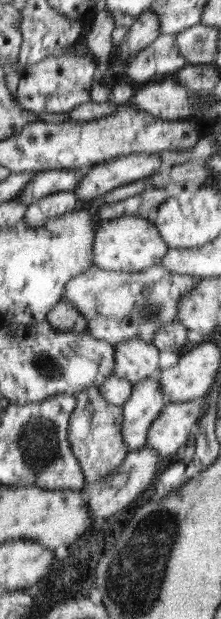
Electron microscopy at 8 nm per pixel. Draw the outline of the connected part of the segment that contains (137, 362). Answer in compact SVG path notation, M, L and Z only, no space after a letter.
M132 338L114 347L115 365L113 374L136 384L160 374L159 350L142 338Z

